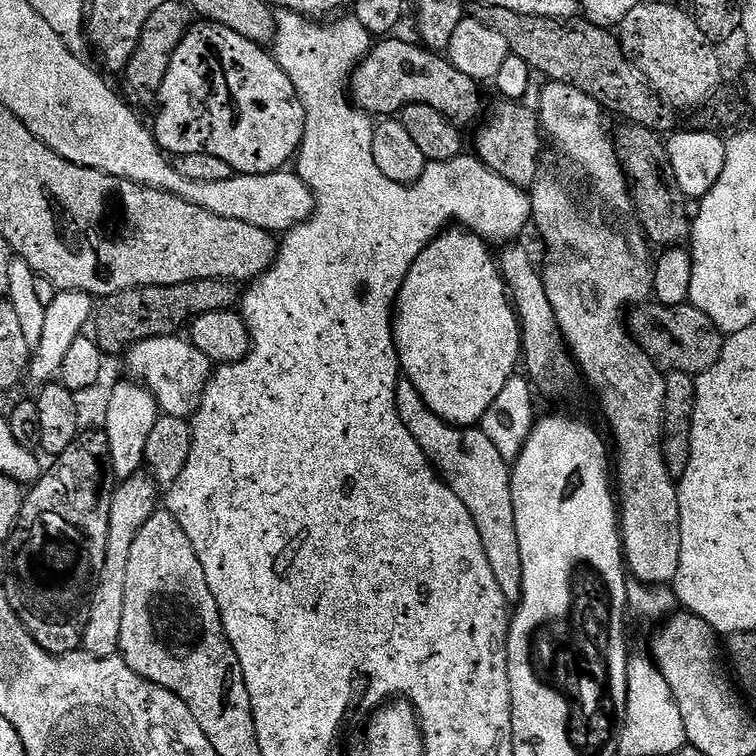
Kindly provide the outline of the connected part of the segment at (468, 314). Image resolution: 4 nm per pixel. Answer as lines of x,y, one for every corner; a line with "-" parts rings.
445,230
430,241
410,266
396,297
394,335
400,356
403,379
414,382
414,390
422,394
422,402
446,422
459,428
470,428
483,421
486,410
494,406
494,398
502,394
506,382
517,375
522,360
520,321
510,299
507,284
500,275
497,257
489,245
467,230

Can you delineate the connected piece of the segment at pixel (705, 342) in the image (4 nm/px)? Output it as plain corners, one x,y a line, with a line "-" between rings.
645,302
631,309
626,323
638,346
642,346
642,350
646,350
656,367
665,373
681,372
694,377
700,376
710,370
714,362
718,362
724,349
725,333
719,332
714,322
710,322
710,318
706,318
706,314
702,314
702,310
698,310
690,302
673,308

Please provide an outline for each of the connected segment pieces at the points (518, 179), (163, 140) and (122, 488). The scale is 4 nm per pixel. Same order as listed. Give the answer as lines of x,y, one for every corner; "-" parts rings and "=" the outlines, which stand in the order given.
500,102
492,113
489,111
475,129
477,132
474,152
490,170
516,184
517,187
527,189
535,185
541,175
539,160
542,129
537,113
533,109
531,112
530,109
523,108
524,106
520,102
=
193,23
186,38
182,38
178,50
174,50
174,58
170,58
166,78
160,87
159,108
154,135
165,153
173,157
214,154
214,158
222,158
233,173
241,176
281,171
287,165
284,163
287,160
289,163
300,151
304,137
302,102
294,90
294,82
286,78
275,56
261,45
242,38
242,34
234,34
234,30
217,24
=
137,474
115,485
110,504
110,534
106,542
106,558
102,565
104,577
99,577
92,593
90,622
86,622
83,651
103,660
120,651
122,638
122,610
126,607
126,566
130,562
130,550
142,526
158,511
162,492
155,480
148,474

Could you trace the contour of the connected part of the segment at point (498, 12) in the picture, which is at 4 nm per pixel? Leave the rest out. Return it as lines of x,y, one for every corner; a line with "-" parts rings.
481,3
474,12
474,18
490,30
498,30
502,38
506,38
506,46
509,53
522,62
531,66
533,73
540,72
549,81
557,80
563,84
574,86
582,90
582,94
590,94
609,113
617,112
624,122
629,125
640,125
648,127
649,130
659,134
668,134
677,127
677,113
669,105
664,103
663,98
644,80
638,69
634,67
626,58
623,46
619,39
609,29
594,26
583,18
573,18
571,20
555,20
554,18
542,18
541,16
527,16
518,14
514,10
506,10
506,6
486,6

